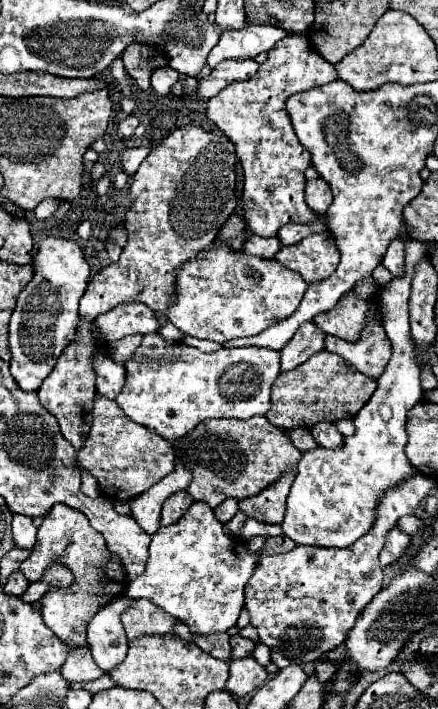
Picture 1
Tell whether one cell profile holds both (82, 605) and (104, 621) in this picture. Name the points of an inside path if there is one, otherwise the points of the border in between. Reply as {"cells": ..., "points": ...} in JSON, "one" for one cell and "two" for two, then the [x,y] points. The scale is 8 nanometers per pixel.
{"cells":"two","points":[[104,673],[96,665],[90,649],[87,648],[87,628],[93,616],[97,615],[97,612],[100,612],[115,598],[125,595]]}

